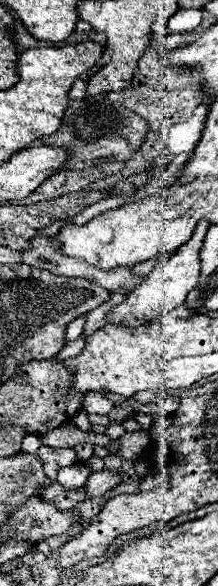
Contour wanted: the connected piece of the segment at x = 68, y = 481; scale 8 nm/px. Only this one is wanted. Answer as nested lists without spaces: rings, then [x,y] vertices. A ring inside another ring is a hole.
[[[76,462],[72,466],[64,466],[58,470],[58,482],[66,488],[66,490],[76,490],[76,488],[82,488],[86,484],[90,476],[90,470],[84,462]]]

